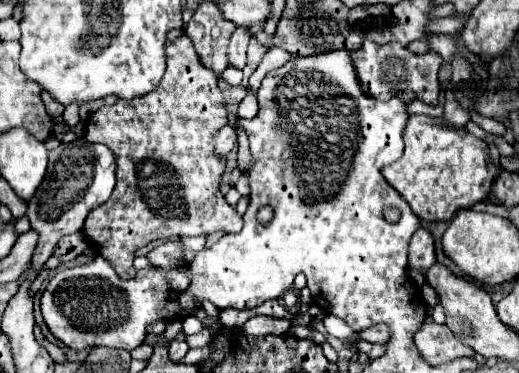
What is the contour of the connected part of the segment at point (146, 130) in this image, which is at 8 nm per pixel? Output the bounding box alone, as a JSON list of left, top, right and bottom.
[83,35,243,279]

